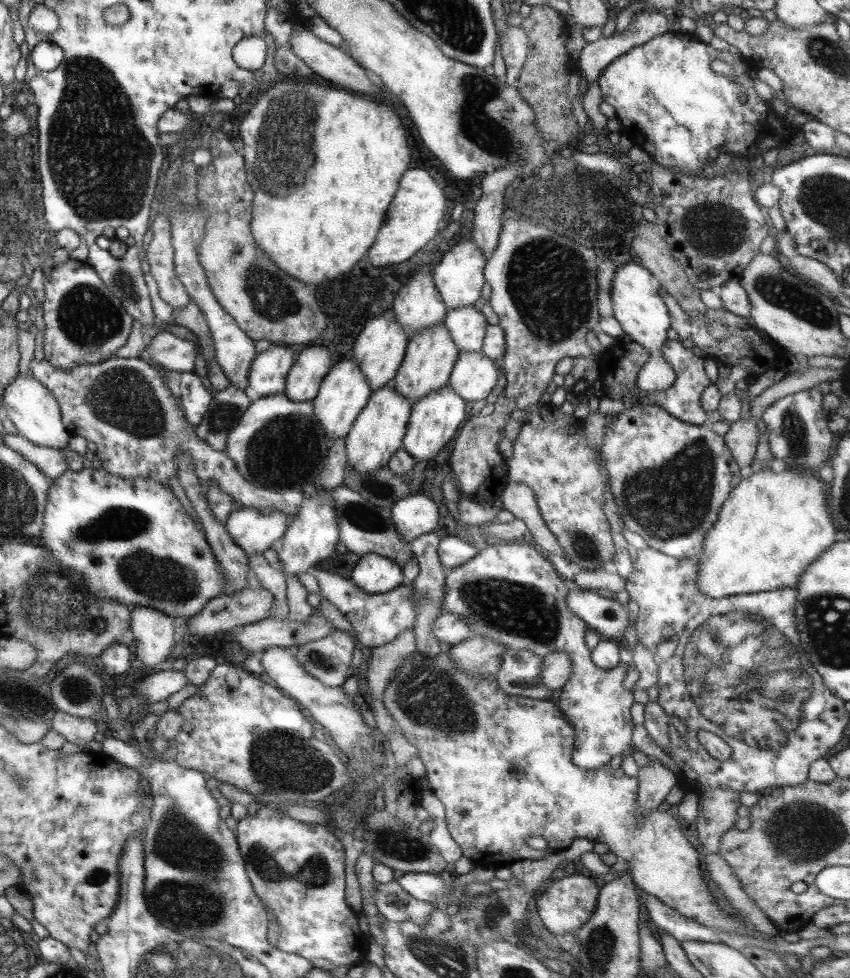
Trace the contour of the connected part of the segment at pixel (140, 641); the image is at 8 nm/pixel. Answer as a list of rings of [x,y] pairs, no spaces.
[[[133,606],[130,609],[130,628],[133,636],[135,658],[142,662],[143,668],[152,668],[155,664],[163,662],[171,652],[173,641],[173,618],[165,613],[160,613],[157,610],[152,610],[147,606]]]

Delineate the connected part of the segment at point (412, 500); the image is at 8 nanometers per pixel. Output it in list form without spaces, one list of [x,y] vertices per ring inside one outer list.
[[[415,491],[395,502],[390,508],[391,522],[401,534],[403,542],[434,530],[439,522],[437,507],[420,491]]]

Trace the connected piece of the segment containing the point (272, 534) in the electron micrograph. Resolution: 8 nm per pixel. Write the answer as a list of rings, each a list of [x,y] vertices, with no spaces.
[[[239,506],[228,515],[225,530],[248,558],[255,554],[262,555],[263,550],[279,540],[287,529],[288,520],[283,512],[265,512]]]

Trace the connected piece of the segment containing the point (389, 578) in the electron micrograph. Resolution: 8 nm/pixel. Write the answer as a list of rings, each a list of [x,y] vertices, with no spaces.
[[[367,554],[357,561],[350,582],[364,594],[384,594],[401,585],[401,566],[377,554]]]

